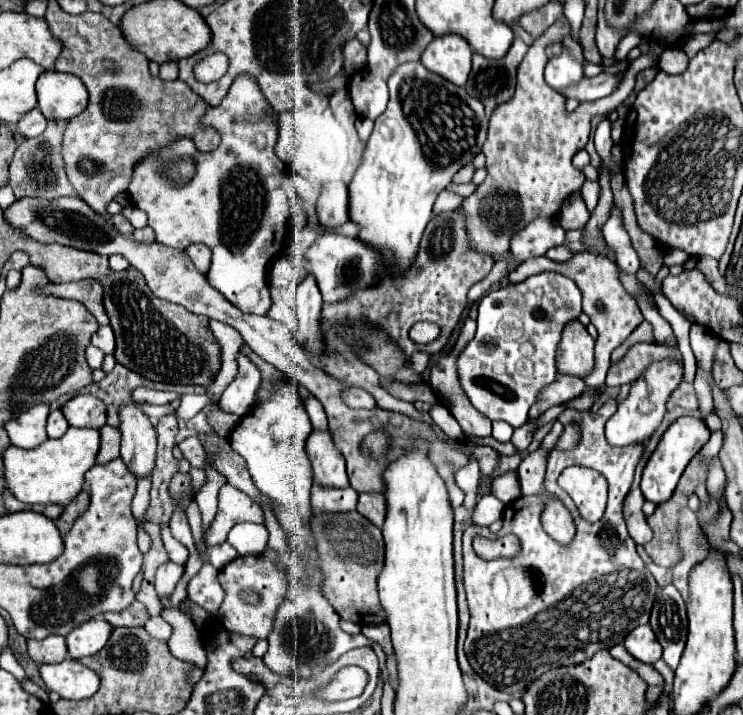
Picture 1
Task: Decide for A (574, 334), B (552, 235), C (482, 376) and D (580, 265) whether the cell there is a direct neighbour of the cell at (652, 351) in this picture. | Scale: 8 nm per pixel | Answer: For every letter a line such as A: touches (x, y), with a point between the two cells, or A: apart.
A: apart
B: apart
C: apart
D: touches (607, 372)

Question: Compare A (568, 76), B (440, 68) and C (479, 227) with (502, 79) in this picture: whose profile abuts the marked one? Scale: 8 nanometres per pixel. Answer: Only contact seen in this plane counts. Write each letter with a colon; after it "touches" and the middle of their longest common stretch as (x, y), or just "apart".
A: apart
B: touches (470, 69)
C: touches (515, 84)

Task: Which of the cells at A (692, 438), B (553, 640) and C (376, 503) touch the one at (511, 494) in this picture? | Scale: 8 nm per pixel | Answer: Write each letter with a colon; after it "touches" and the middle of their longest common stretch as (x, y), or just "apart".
A: apart
B: touches (514, 500)
C: apart

